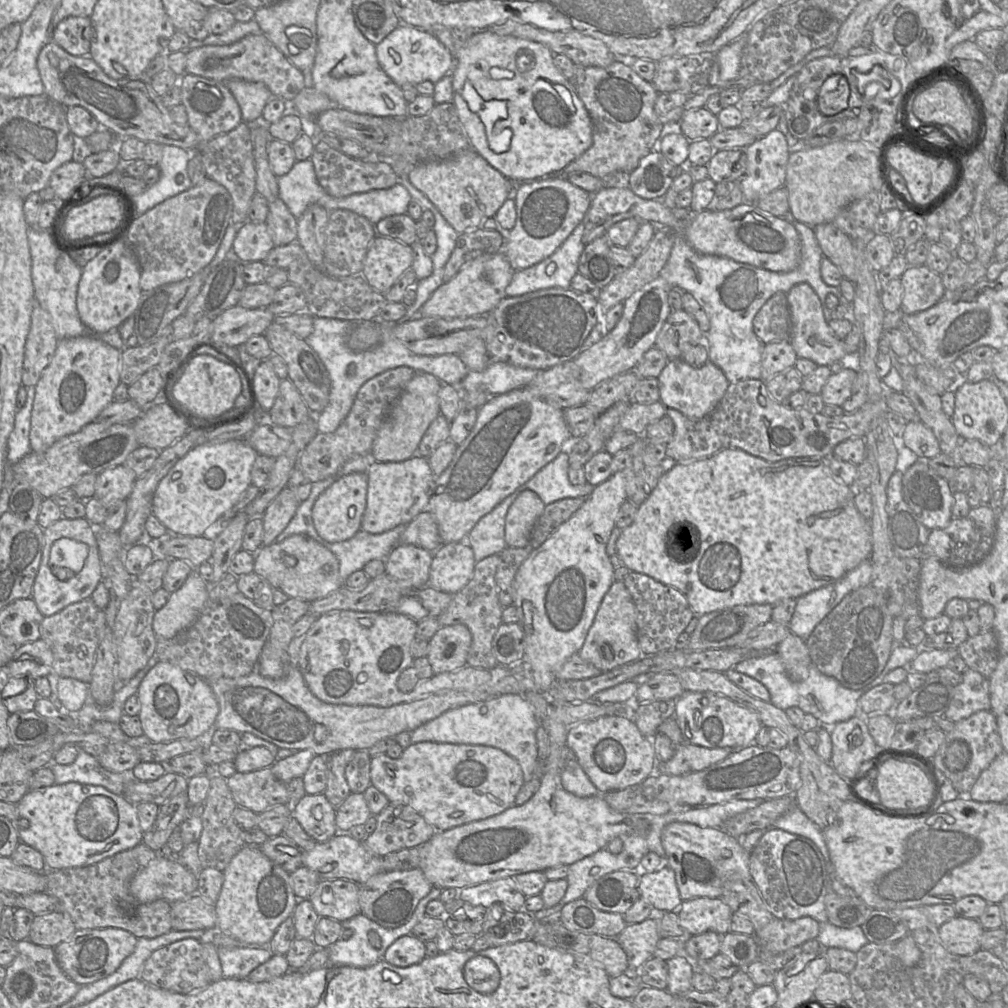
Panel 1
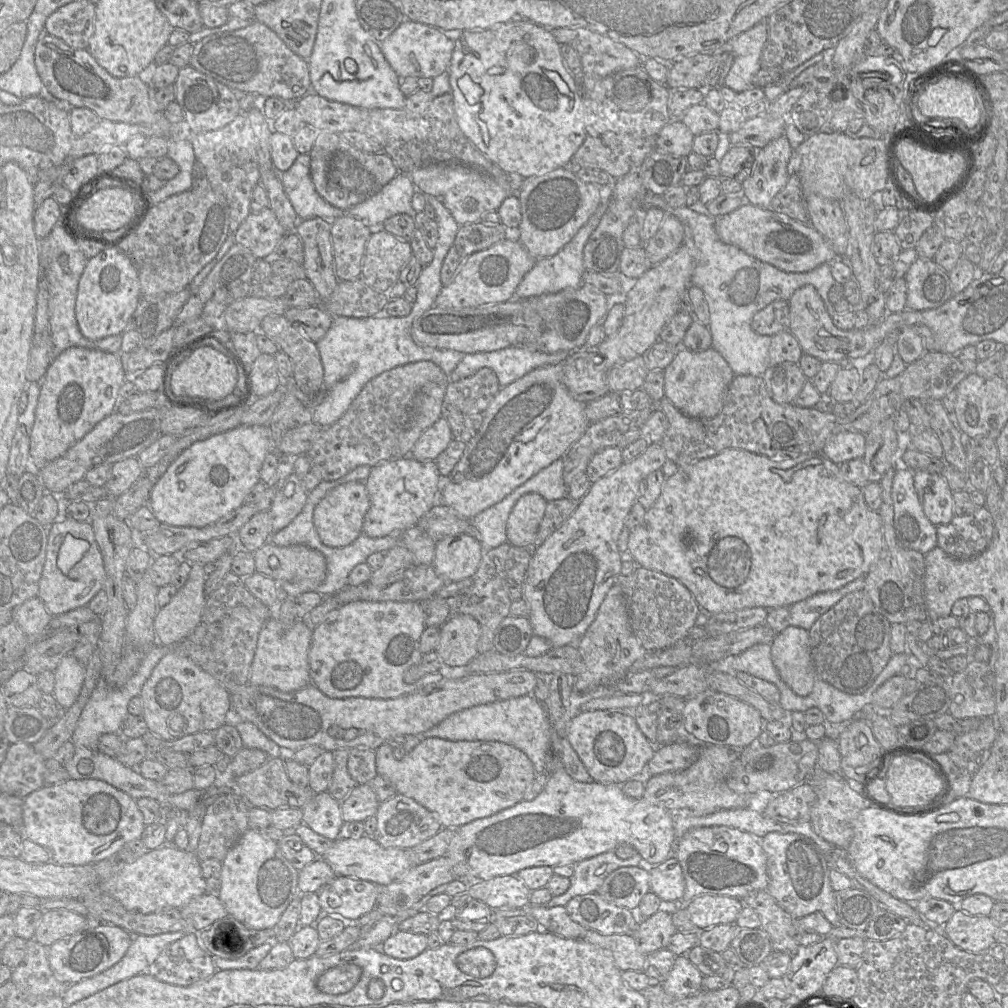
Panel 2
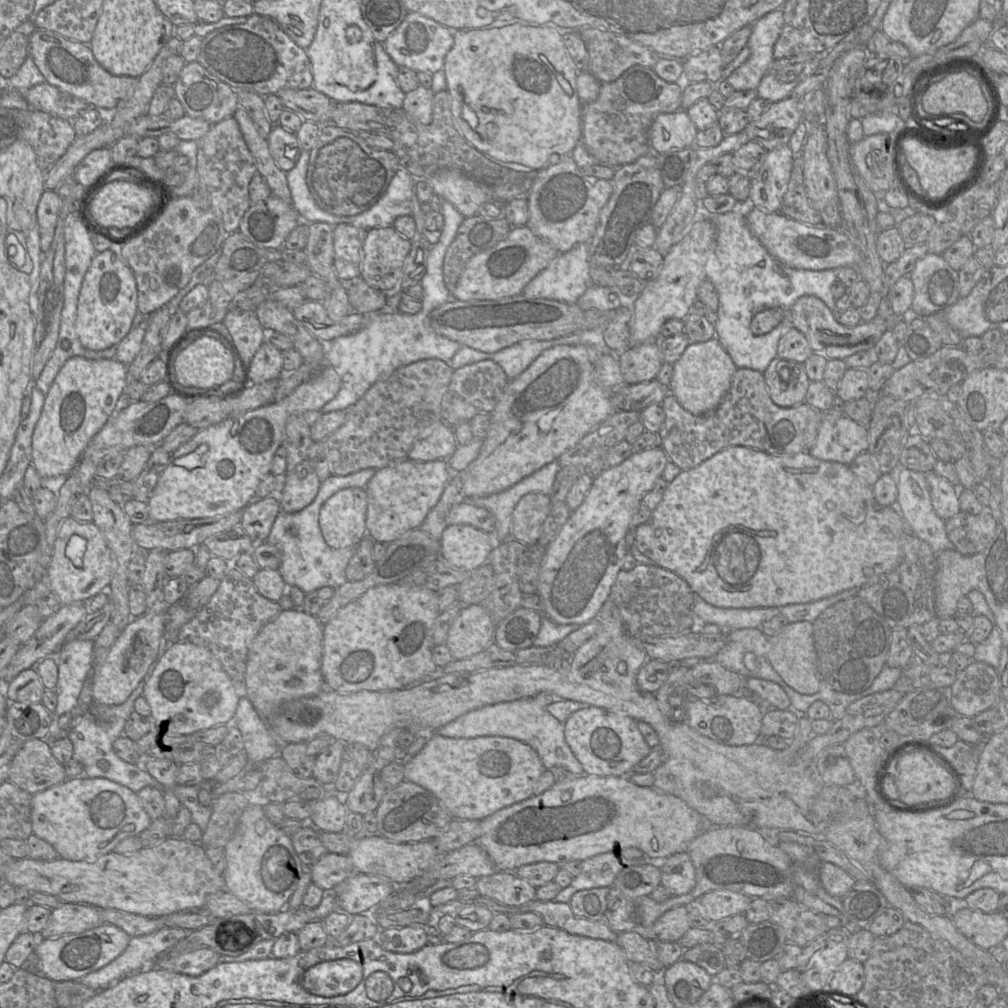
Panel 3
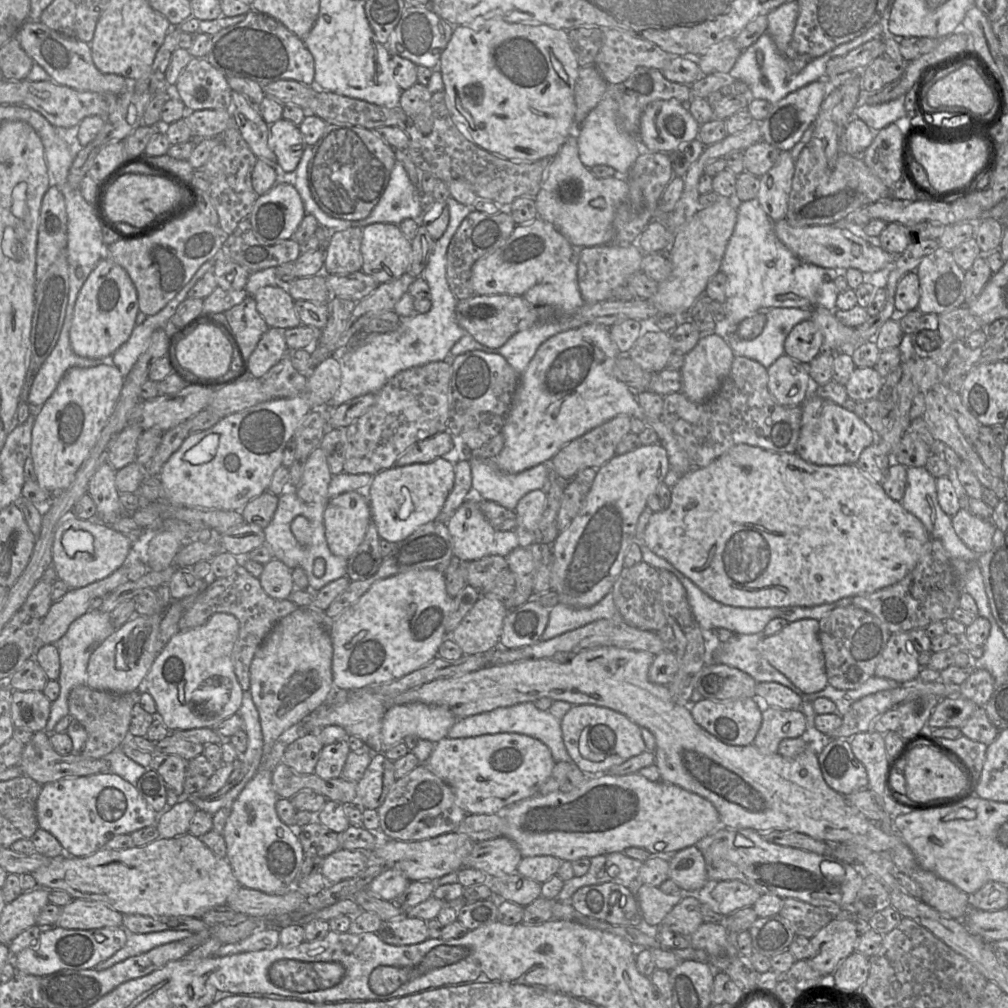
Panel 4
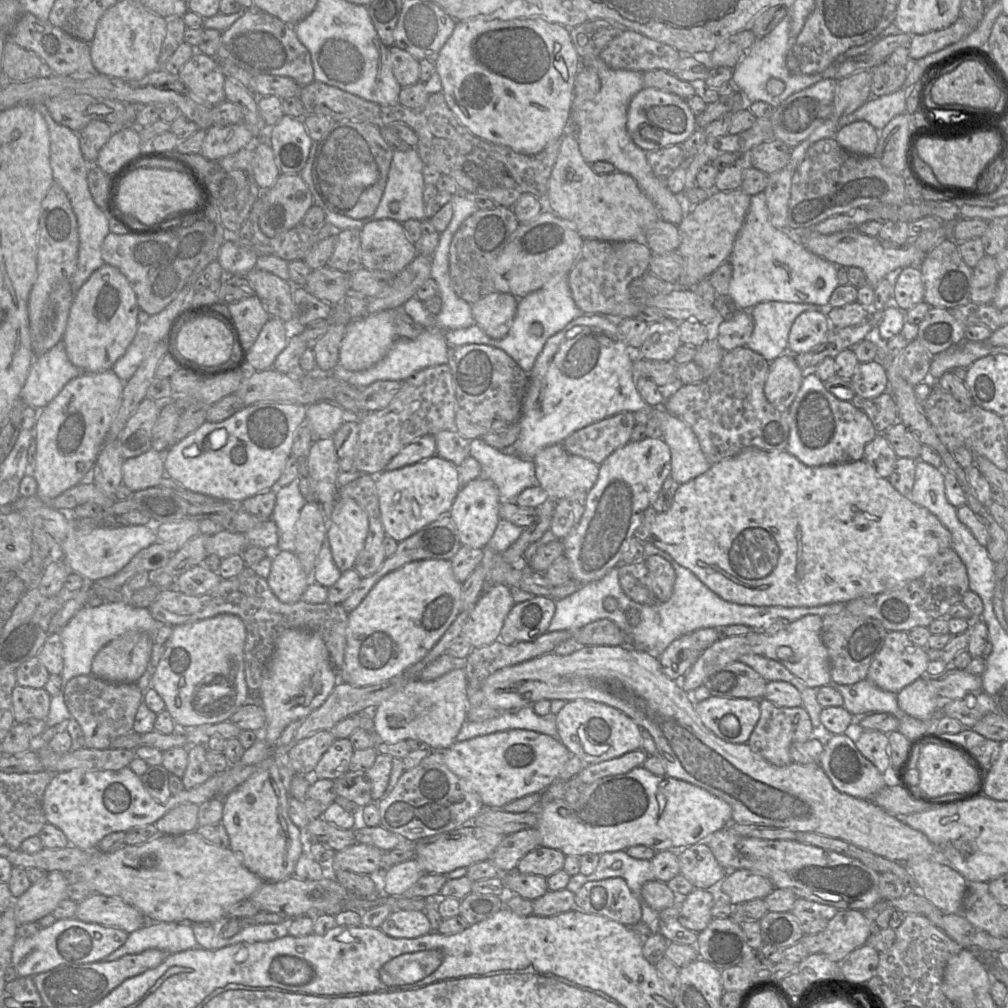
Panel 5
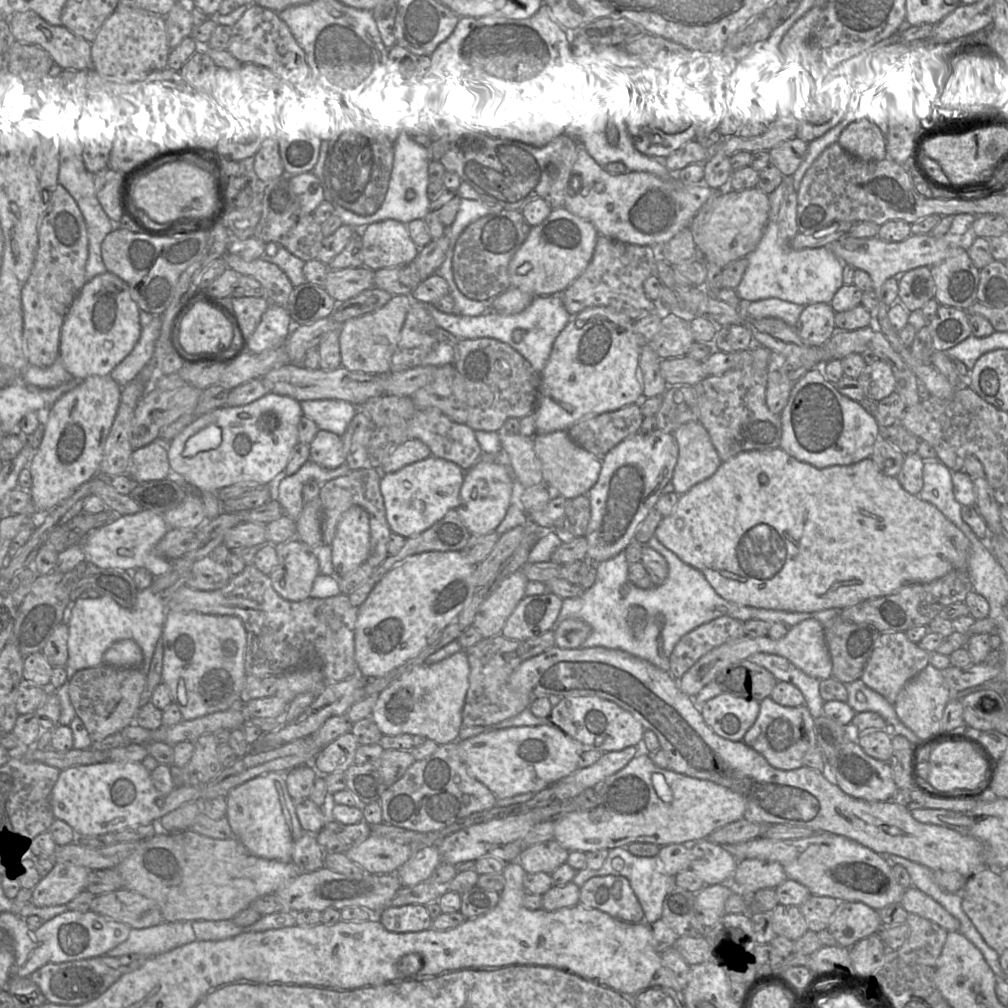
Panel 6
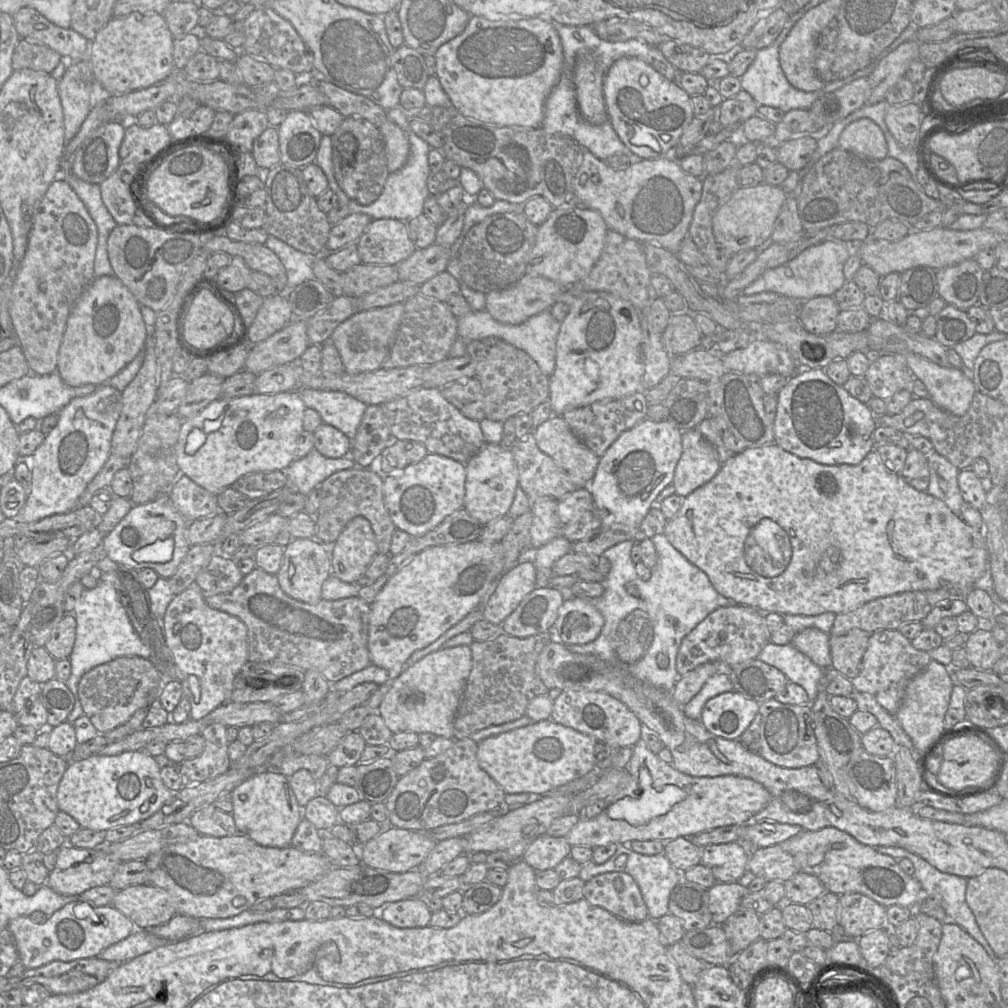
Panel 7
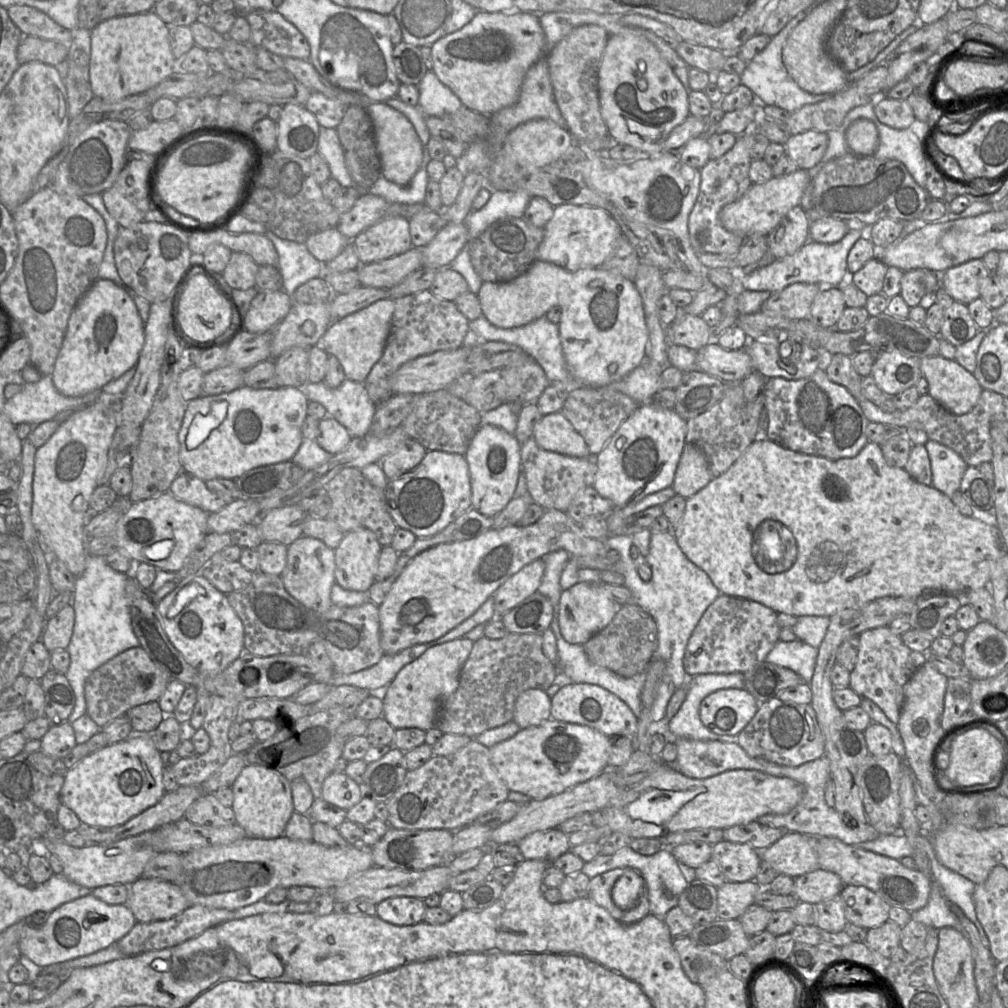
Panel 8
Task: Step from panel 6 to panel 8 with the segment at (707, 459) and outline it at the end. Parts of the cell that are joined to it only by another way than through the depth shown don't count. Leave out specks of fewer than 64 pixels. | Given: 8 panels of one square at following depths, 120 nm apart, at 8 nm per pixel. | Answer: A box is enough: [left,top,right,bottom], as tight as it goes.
[671,443,713,499]

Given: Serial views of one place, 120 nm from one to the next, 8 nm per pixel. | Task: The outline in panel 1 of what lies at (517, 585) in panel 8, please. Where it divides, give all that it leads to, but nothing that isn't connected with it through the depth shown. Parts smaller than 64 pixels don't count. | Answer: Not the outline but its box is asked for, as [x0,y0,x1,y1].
[427,626,472,673]

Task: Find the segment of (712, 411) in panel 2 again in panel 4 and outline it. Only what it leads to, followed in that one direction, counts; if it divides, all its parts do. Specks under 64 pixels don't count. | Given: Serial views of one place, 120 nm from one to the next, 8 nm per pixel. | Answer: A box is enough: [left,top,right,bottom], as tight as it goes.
[680,335,734,403]

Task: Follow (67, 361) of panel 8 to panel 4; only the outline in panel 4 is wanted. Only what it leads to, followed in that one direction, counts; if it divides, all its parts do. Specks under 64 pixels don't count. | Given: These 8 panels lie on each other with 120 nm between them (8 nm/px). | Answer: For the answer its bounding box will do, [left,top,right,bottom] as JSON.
[70,258,139,360]

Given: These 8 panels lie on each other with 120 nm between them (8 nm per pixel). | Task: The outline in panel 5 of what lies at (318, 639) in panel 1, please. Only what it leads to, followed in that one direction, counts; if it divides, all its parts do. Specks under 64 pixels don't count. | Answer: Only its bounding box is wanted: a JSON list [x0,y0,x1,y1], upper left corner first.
[338,560,461,686]

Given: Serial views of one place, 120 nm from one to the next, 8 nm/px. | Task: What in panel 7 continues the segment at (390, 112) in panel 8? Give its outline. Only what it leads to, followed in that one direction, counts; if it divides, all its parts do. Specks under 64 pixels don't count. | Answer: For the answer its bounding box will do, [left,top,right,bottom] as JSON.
[379,119,410,173]

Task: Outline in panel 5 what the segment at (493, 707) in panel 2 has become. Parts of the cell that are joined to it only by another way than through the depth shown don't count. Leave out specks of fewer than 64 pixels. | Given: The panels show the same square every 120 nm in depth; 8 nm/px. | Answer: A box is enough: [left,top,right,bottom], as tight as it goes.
[456,705,560,741]

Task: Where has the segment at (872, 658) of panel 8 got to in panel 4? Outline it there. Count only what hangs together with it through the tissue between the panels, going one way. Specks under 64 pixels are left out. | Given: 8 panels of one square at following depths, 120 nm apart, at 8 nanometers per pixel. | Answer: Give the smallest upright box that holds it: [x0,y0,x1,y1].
[874,632,922,683]

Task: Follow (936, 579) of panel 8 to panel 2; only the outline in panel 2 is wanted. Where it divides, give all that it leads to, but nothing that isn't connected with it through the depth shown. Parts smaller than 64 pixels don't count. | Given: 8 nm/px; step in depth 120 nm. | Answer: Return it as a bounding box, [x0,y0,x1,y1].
[628,448,883,614]

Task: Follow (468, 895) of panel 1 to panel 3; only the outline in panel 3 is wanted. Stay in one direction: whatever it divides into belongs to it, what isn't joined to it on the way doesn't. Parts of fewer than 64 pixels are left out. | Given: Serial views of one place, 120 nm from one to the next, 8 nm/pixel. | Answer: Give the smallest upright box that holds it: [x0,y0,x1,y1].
[477,872,536,906]

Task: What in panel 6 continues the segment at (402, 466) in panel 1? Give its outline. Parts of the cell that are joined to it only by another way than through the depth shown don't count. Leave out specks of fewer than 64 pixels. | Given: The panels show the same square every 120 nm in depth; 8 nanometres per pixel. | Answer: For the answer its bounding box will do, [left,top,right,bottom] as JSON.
[380,455,465,538]

